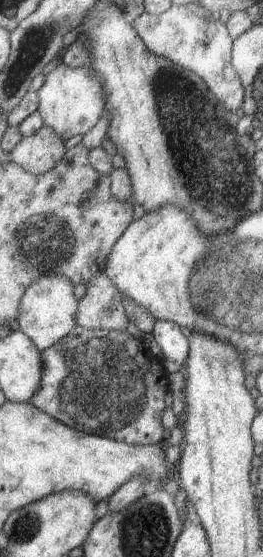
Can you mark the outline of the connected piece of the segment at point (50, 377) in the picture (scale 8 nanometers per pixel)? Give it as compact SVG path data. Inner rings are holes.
M73 327L57 343L40 352L41 381L29 405L47 413L47 416L81 433L123 441L129 445L150 445L162 442L161 417L165 394L168 392L168 375L163 371L162 360L153 356L147 345L125 331L105 331Z

